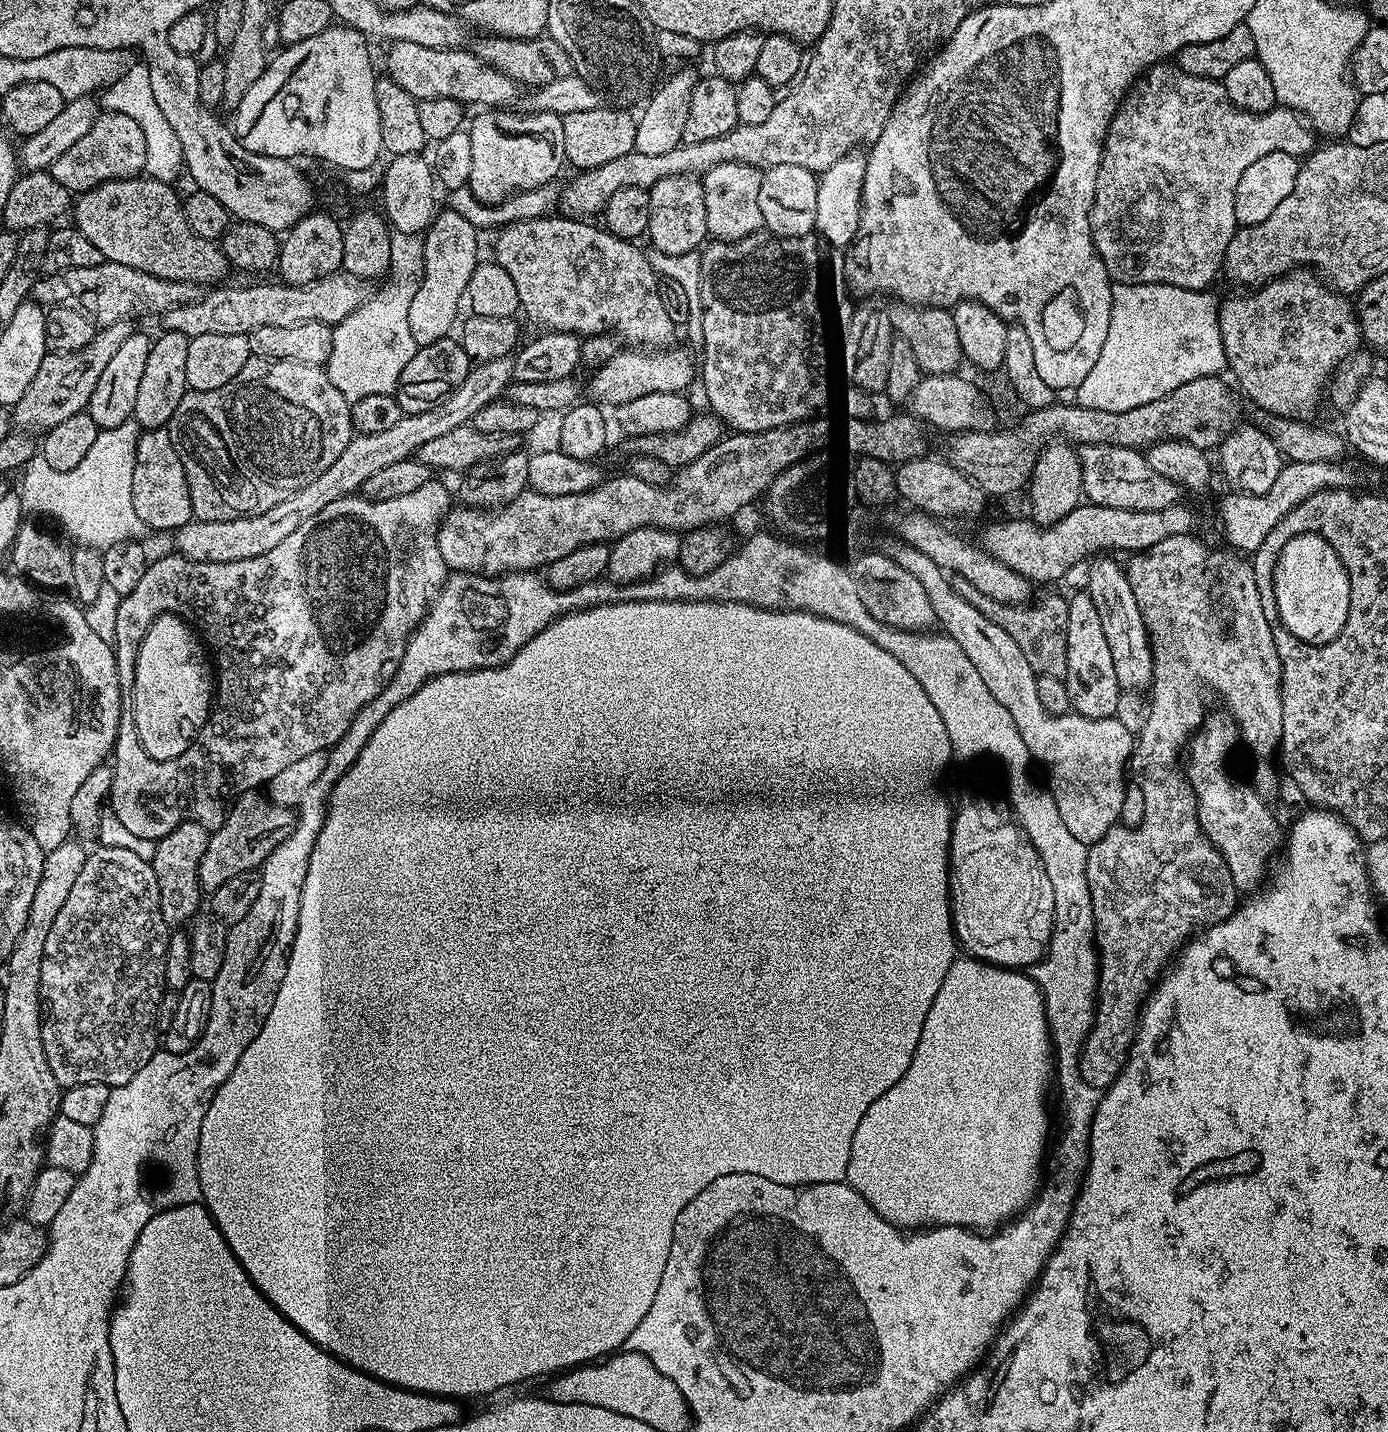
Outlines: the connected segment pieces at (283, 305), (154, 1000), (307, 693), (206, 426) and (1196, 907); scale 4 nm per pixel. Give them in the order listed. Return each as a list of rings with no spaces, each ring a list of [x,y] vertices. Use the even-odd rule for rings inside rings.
[[[343,270],[309,284],[252,284],[249,288],[215,287],[199,300],[165,312],[163,327],[186,337],[202,334],[238,334],[247,336],[258,326],[294,326],[298,322],[322,322],[337,325],[360,309],[366,299],[365,281]]]
[[[96,846],[95,849],[93,847],[78,874],[78,879],[74,881],[74,886],[70,886],[70,895],[66,897],[62,910],[58,910],[58,918],[54,918],[54,927],[50,929],[42,950],[42,982],[40,983],[42,1046],[46,1050],[46,1062],[50,1062],[50,1070],[54,1070],[56,1080],[68,1086],[86,1082],[126,1086],[136,1079],[136,1075],[144,1066],[151,1064],[152,1057],[158,1052],[158,1013],[160,999],[166,989],[164,967],[166,966],[169,935],[170,925],[162,918],[162,906],[158,902],[158,878],[152,869],[152,861],[138,858],[134,850],[103,846]]]
[[[433,478],[419,490],[414,490],[411,494],[402,494],[402,498],[367,500],[363,494],[353,494],[342,497],[338,502],[330,502],[326,510],[314,514],[314,518],[309,518],[307,522],[302,522],[302,526],[298,526],[294,534],[289,534],[281,544],[274,546],[274,550],[267,554],[258,554],[258,558],[242,558],[242,562],[194,562],[179,554],[171,554],[149,564],[146,574],[142,574],[142,579],[138,581],[138,586],[134,586],[130,594],[120,597],[120,605],[115,615],[115,631],[111,645],[112,653],[116,655],[120,691],[124,694],[131,693],[138,650],[148,627],[158,616],[175,614],[183,616],[199,633],[214,661],[214,703],[212,711],[208,714],[208,721],[201,726],[200,733],[192,741],[192,745],[173,760],[150,758],[138,738],[135,717],[128,712],[121,713],[115,746],[110,756],[113,770],[111,815],[116,816],[122,822],[122,826],[126,826],[126,830],[138,834],[138,838],[147,840],[161,840],[163,836],[170,834],[170,830],[174,830],[174,826],[178,826],[184,820],[193,820],[209,830],[214,830],[227,816],[233,798],[267,785],[268,780],[274,778],[274,774],[278,774],[283,767],[290,766],[290,762],[298,762],[298,758],[306,758],[306,754],[324,752],[338,743],[360,709],[372,701],[394,678],[402,662],[402,654],[406,650],[408,639],[416,631],[416,627],[424,621],[437,592],[450,575],[450,570],[442,558],[442,550],[438,550],[440,521],[444,519],[444,514],[449,508],[447,486],[439,484],[439,479]]]
[[[249,355],[246,366],[242,366],[242,370],[238,370],[238,374],[234,374],[234,378],[230,378],[230,382],[226,382],[226,386],[218,386],[218,390],[206,390],[205,392],[190,390],[182,398],[182,402],[178,402],[178,410],[174,410],[167,430],[174,442],[174,450],[178,450],[178,458],[182,458],[182,470],[186,470],[186,482],[190,490],[190,506],[193,517],[196,520],[209,520],[210,522],[233,520],[243,516],[257,516],[270,510],[270,506],[278,506],[278,502],[286,502],[286,498],[290,498],[298,490],[302,490],[302,486],[306,486],[306,482],[314,482],[314,478],[318,478],[318,474],[322,474],[322,470],[326,470],[326,466],[332,465],[334,458],[338,458],[338,454],[342,454],[342,450],[346,450],[346,446],[354,435],[350,401],[340,393],[338,386],[334,386],[334,382],[330,382],[327,371],[321,365],[253,355]]]
[[[1174,534],[1172,538],[1165,538],[1158,542],[1156,546],[1150,546],[1144,552],[1137,552],[1131,557],[1132,561],[1127,561],[1126,571],[1130,590],[1134,590],[1134,598],[1138,598],[1138,606],[1142,610],[1144,625],[1148,628],[1148,635],[1152,643],[1152,705],[1148,708],[1148,717],[1144,720],[1144,729],[1135,741],[1134,747],[1130,752],[1130,772],[1134,780],[1142,788],[1142,798],[1146,798],[1145,813],[1142,814],[1142,822],[1127,829],[1125,836],[1120,836],[1119,827],[1111,828],[1110,831],[1098,842],[1091,844],[1086,858],[1086,876],[1090,886],[1090,898],[1092,899],[1092,922],[1096,925],[1096,951],[1100,961],[1100,987],[1098,989],[1098,1007],[1096,1009],[1096,1020],[1092,1024],[1092,1029],[1088,1032],[1088,1037],[1082,1041],[1080,1050],[1080,1073],[1082,1078],[1090,1086],[1101,1090],[1108,1088],[1116,1081],[1116,1075],[1124,1069],[1124,1063],[1132,1051],[1132,1040],[1136,1037],[1138,1027],[1138,1013],[1145,1000],[1148,999],[1153,991],[1154,982],[1159,981],[1162,973],[1169,967],[1174,953],[1195,933],[1210,924],[1217,924],[1220,920],[1232,915],[1238,907],[1236,891],[1238,885],[1236,879],[1230,874],[1228,863],[1224,861],[1223,851],[1209,840],[1200,828],[1200,816],[1196,812],[1196,793],[1192,791],[1188,783],[1188,777],[1184,775],[1182,767],[1182,749],[1187,745],[1190,734],[1195,732],[1206,719],[1204,712],[1204,696],[1200,691],[1204,684],[1209,684],[1216,692],[1224,695],[1227,711],[1238,725],[1238,736],[1241,741],[1248,743],[1248,748],[1256,756],[1268,756],[1273,751],[1279,749],[1280,739],[1282,738],[1282,698],[1280,697],[1280,679],[1282,678],[1282,662],[1279,661],[1278,652],[1274,644],[1274,625],[1268,621],[1266,605],[1262,602],[1260,591],[1256,585],[1256,572],[1252,569],[1252,560],[1236,556],[1224,556],[1220,560],[1220,584],[1224,587],[1224,593],[1220,596],[1220,616],[1224,621],[1220,621],[1220,616],[1212,612],[1212,583],[1216,576],[1212,573],[1212,556],[1208,553],[1206,545],[1195,540],[1197,537],[1192,534]]]

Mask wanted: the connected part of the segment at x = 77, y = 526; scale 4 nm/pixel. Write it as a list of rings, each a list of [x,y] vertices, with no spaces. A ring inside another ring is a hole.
[[[130,419],[121,426],[101,429],[89,453],[74,469],[55,470],[42,454],[34,454],[24,465],[18,491],[25,513],[54,518],[77,545],[103,550],[118,542],[135,539],[144,530],[134,511],[134,454],[141,426]]]

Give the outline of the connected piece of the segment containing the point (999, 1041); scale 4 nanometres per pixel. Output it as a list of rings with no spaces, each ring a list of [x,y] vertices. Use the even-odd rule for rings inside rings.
[[[957,958],[950,966],[942,986],[938,986],[938,998],[934,998],[930,1014],[926,1014],[922,1038],[918,1038],[918,1050],[914,1050],[914,1062],[910,1062],[910,1070],[906,1070],[906,1074],[902,1074],[902,1078],[898,1078],[898,1082],[894,1082],[894,1086],[882,1094],[882,1098],[870,1102],[870,1110],[862,1114],[862,1122],[858,1122],[858,1130],[854,1130],[846,1182],[870,1202],[880,1217],[901,1230],[920,1230],[925,1226],[941,1224],[973,1230],[999,1229],[1025,1211],[1042,1187],[1042,1165],[1046,1160],[1044,1135],[1048,1132],[1048,1124],[1044,1121],[1044,1087],[1051,1080],[1053,1083],[1054,1045],[1048,1030],[1048,1018],[1044,1014],[1044,996],[1035,980],[1020,970],[986,964],[975,958]]]

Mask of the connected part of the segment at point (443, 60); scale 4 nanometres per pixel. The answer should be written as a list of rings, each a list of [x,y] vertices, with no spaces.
[[[401,40],[395,41],[389,48],[392,49],[388,52],[386,75],[394,82],[398,82],[398,86],[402,86],[402,90],[406,90],[406,94],[413,96],[417,102],[430,98],[454,98],[459,104],[465,106],[484,104],[480,106],[488,110],[504,110],[512,106],[510,104],[516,100],[518,85],[510,78],[506,78],[506,74],[494,70],[492,65],[481,62],[470,50],[431,48],[430,46],[418,46],[415,42],[402,42]]]

